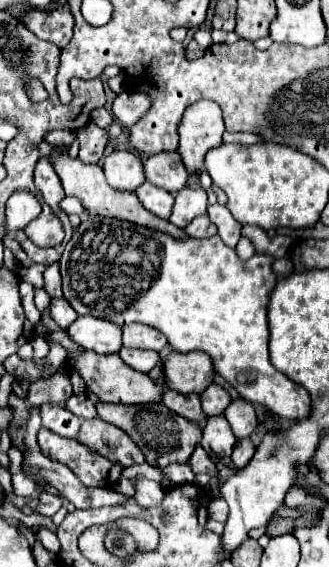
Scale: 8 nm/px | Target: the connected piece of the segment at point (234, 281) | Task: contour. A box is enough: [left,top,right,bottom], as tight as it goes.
[59,215,311,419]

